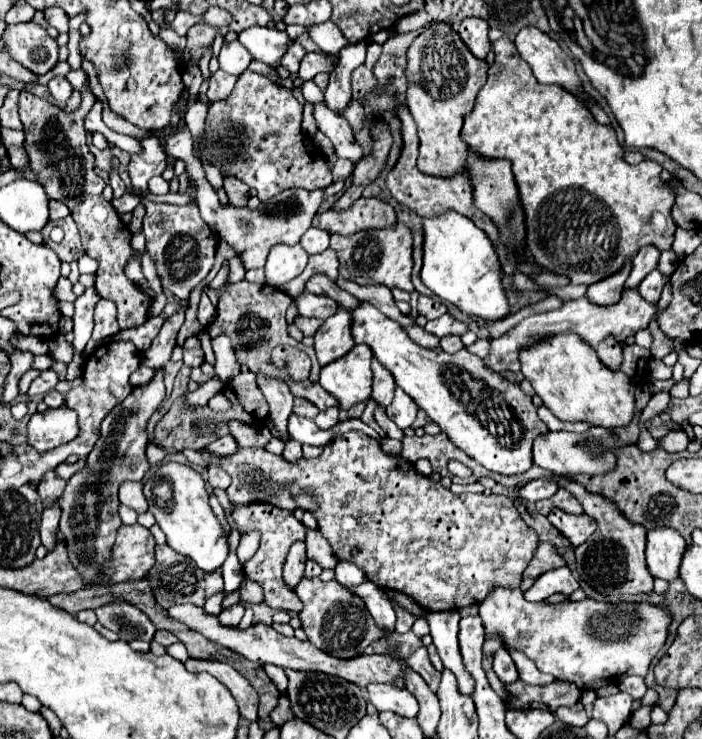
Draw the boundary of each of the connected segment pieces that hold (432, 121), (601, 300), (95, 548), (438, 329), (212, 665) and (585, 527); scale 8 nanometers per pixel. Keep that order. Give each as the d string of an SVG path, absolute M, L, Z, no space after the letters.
M430 26L430 46L424 46L424 32L418 34L408 52L406 52L408 64L406 64L406 80L408 80L408 90L406 90L406 106L418 126L418 138L420 138L420 156L418 156L418 168L426 174L440 174L440 176L452 176L462 172L462 164L466 164L466 152L468 146L464 144L460 130L462 130L462 118L474 108L476 94L486 82L486 72L488 72L488 62L476 58L466 44L456 36L456 34L446 34L438 36L436 30Z
M628 258L628 260L624 260L624 264L622 264L622 268L618 272L610 274L606 280L600 280L600 282L588 286L586 296L590 298L590 302L592 304L600 304L600 306L618 302L620 294L624 290L624 282L630 276L630 270L632 270L632 260Z
M156 370L156 376L148 386L134 388L122 404L118 404L104 420L100 428L98 442L92 452L86 456L86 466L78 470L66 484L64 494L58 504L62 508L60 532L66 542L68 558L72 566L78 570L86 586L112 586L102 576L102 566L110 560L112 544L116 540L118 528L122 526L118 516L118 488L124 482L138 482L148 472L150 464L146 460L146 444L148 444L148 420L158 410L164 400L164 382L162 370Z
M444 314L444 316L436 318L436 320L430 320L424 328L426 328L428 332L436 334L438 338L442 338L442 336L446 336L446 334L460 334L460 336L462 336L464 332L468 332L468 324L452 318L450 314Z
M188 658L184 662L184 666L190 672L208 672L214 678L218 678L236 698L238 706L240 706L240 714L242 718L246 718L248 722L256 722L258 720L258 694L256 690L250 686L250 682L238 674L228 662L224 660L198 660L198 658Z
M552 508L548 520L566 536L574 546L580 546L588 540L588 536L596 530L596 520L588 514L568 514L560 508Z

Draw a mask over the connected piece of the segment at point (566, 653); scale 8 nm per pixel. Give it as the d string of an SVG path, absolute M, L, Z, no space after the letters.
M494 590L482 604L480 618L486 630L488 638L502 638L506 648L514 648L522 654L526 654L542 672L552 674L556 680L572 682L580 690L598 690L600 686L618 682L624 674L636 674L646 676L652 658L658 654L658 650L664 646L668 638L668 626L672 622L672 612L664 604L628 604L628 602L600 602L600 600L580 600L580 602L528 602L522 596L522 590Z

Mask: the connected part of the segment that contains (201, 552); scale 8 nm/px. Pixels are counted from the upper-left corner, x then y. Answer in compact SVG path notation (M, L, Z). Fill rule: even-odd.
M164 462L150 478L144 482L144 496L150 504L150 512L156 524L168 538L168 544L182 556L190 556L198 568L204 572L214 572L220 568L228 556L228 536L222 532L220 522L212 514L208 504L204 478L180 462Z

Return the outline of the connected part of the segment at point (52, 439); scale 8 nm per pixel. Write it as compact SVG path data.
M48 408L44 414L36 412L26 424L26 444L38 454L46 454L78 434L76 422L76 412L70 408Z

